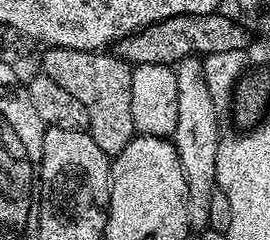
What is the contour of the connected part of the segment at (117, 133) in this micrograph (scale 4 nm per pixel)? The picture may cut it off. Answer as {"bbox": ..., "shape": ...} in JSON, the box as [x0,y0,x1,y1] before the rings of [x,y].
{"bbox":[40,46,135,156],"shape":[[[50,46],[41,58],[40,73],[49,75],[83,108],[87,108],[89,128],[87,133],[93,137],[95,144],[103,148],[103,152],[116,156],[127,148],[135,137],[133,117],[131,116],[131,76],[133,66],[129,65],[114,52],[99,50],[76,50],[62,46]]]}

